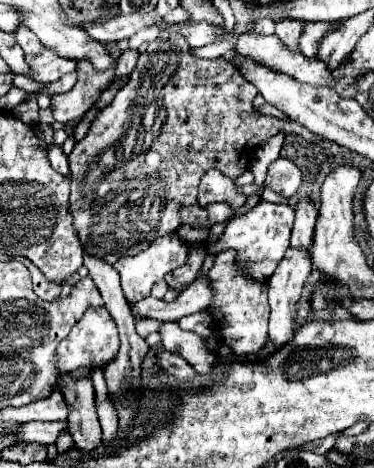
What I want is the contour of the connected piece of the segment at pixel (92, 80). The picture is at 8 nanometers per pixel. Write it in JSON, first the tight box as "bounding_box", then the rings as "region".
{"bounding_box":[51,62,115,124],"region":[[[87,62],[77,64],[77,74],[79,74],[77,84],[69,92],[51,96],[53,118],[61,124],[69,124],[77,118],[83,118],[87,114],[87,110],[99,100],[103,90],[115,78],[113,68],[109,68],[105,72],[97,72]]]}

